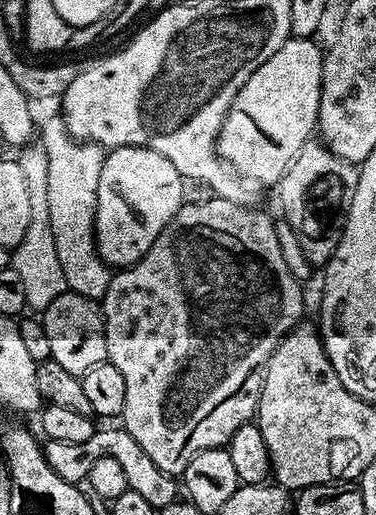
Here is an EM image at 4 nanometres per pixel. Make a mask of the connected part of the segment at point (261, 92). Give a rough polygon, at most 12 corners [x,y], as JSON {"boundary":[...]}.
{"boundary":[[286,42],[219,131],[244,181],[278,185],[319,122],[324,49]]}

